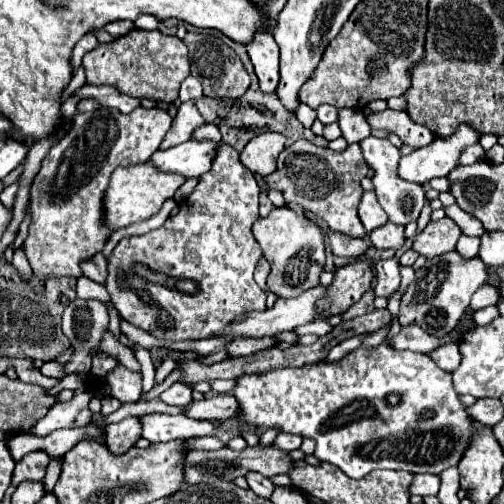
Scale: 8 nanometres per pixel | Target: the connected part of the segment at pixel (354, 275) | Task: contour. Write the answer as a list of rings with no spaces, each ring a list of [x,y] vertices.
[[[364,259],[336,269],[334,281],[328,285],[326,295],[316,301],[320,317],[330,319],[334,315],[342,315],[372,287],[372,281],[374,269]]]

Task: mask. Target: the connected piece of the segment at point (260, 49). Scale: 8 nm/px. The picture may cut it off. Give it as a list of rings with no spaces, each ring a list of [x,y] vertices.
[[[262,31],[256,33],[254,41],[246,45],[248,55],[252,59],[254,71],[260,81],[262,93],[274,93],[278,85],[278,49],[276,41],[272,41],[272,35]]]

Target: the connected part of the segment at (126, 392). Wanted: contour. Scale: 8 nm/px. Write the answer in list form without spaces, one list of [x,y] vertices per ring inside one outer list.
[[[120,365],[114,373],[106,377],[112,385],[112,397],[120,403],[138,403],[142,393],[142,373],[132,373]]]

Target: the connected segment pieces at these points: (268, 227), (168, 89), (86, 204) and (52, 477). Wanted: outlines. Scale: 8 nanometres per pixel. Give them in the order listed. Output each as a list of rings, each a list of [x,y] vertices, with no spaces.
[[[274,207],[266,217],[256,219],[252,233],[272,267],[268,275],[268,289],[272,293],[278,297],[298,297],[318,285],[318,277],[324,271],[324,237],[312,219],[290,207]]]
[[[134,29],[118,37],[114,43],[98,45],[94,51],[86,53],[84,69],[90,85],[114,85],[132,97],[174,103],[178,99],[180,83],[190,75],[188,47],[174,35]]]
[[[98,107],[90,113],[78,113],[72,121],[72,129],[48,151],[48,155],[42,161],[42,167],[38,175],[34,177],[32,189],[30,189],[30,229],[28,237],[24,241],[24,253],[28,257],[28,263],[36,277],[82,277],[80,263],[92,259],[96,253],[100,253],[110,239],[112,231],[106,227],[104,219],[104,195],[108,189],[110,175],[116,167],[134,165],[140,161],[148,161],[152,153],[160,147],[160,141],[164,139],[168,125],[172,123],[172,117],[168,111],[162,109],[136,109],[136,113],[124,115],[116,109]]]
[[[52,459],[50,465],[48,465],[48,471],[46,471],[46,477],[44,477],[44,491],[46,491],[46,493],[54,489],[54,483],[58,481],[60,469],[62,469],[62,463],[60,463],[58,459]]]

